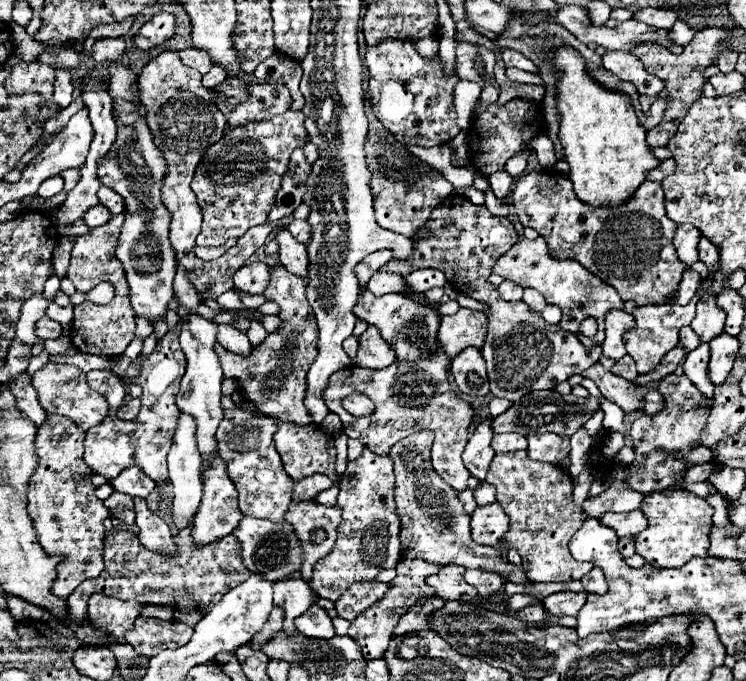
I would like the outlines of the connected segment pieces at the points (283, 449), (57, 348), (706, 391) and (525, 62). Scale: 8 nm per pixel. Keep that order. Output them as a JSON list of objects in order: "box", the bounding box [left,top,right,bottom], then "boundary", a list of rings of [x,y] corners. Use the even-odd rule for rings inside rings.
[{"box":[274,421,338,483],"boundary":[[[278,421],[278,431],[274,435],[274,441],[276,441],[276,449],[284,463],[284,471],[290,475],[290,479],[294,483],[304,477],[310,477],[314,473],[327,475],[332,482],[337,480],[338,476],[334,471],[334,465],[336,465],[334,439],[330,435],[326,435],[324,431],[320,431],[318,427],[312,427],[312,425],[298,427],[298,425],[288,425],[288,423]]]},{"box":[44,337,74,353],"boundary":[[[62,337],[62,339],[56,339],[56,341],[44,341],[44,345],[46,345],[48,353],[68,353],[68,351],[74,351],[74,345],[72,345],[70,337]]]},{"box":[684,343,714,399],"boundary":[[[708,343],[698,345],[692,353],[686,355],[686,363],[684,363],[684,375],[692,381],[692,385],[706,397],[706,399],[714,399],[714,385],[708,381],[708,353],[710,347]]]},{"box":[502,49,540,73],"boundary":[[[504,49],[502,59],[504,59],[506,67],[518,67],[518,69],[524,69],[528,73],[540,73],[538,67],[530,59],[526,59],[522,53],[516,53],[514,49]]]}]

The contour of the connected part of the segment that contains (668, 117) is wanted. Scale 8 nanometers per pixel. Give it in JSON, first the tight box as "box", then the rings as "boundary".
{"box":[630,27,730,147],"boundary":[[[718,27],[702,29],[702,31],[698,31],[696,37],[684,47],[684,53],[682,53],[682,55],[674,55],[674,53],[670,53],[666,47],[662,47],[662,45],[658,45],[658,43],[640,43],[640,45],[632,47],[630,53],[634,53],[634,55],[642,61],[644,69],[664,81],[662,93],[658,93],[656,97],[640,97],[642,111],[648,113],[648,111],[650,111],[650,105],[652,105],[656,99],[660,99],[660,97],[666,97],[666,99],[668,99],[668,107],[666,107],[666,111],[664,111],[662,121],[660,121],[654,129],[648,131],[648,145],[650,145],[650,147],[666,147],[668,141],[670,141],[670,137],[676,133],[678,123],[682,121],[682,117],[686,117],[690,105],[692,105],[696,99],[702,97],[702,85],[704,85],[702,72],[706,67],[714,63],[714,57],[716,57],[716,53],[718,53],[718,49],[720,49],[720,41],[724,41],[724,37],[726,37],[728,33],[730,33],[730,31],[718,29]]]}

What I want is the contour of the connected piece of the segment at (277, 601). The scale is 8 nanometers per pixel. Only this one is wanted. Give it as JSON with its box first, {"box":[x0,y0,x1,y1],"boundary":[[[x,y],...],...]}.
{"box":[274,579,335,637],"boundary":[[[288,579],[276,581],[274,585],[274,605],[284,611],[284,633],[290,637],[298,633],[294,627],[294,619],[300,617],[310,605],[319,605],[325,610],[334,609],[335,602],[314,597],[310,585],[304,579]]]}

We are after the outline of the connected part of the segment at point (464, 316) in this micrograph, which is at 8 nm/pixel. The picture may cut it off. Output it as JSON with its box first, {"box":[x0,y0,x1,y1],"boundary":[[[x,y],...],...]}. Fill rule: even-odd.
{"box":[438,309,488,359],"boundary":[[[460,309],[452,317],[442,317],[438,329],[438,343],[444,353],[454,359],[466,347],[480,349],[486,337],[488,319],[482,311]]]}

